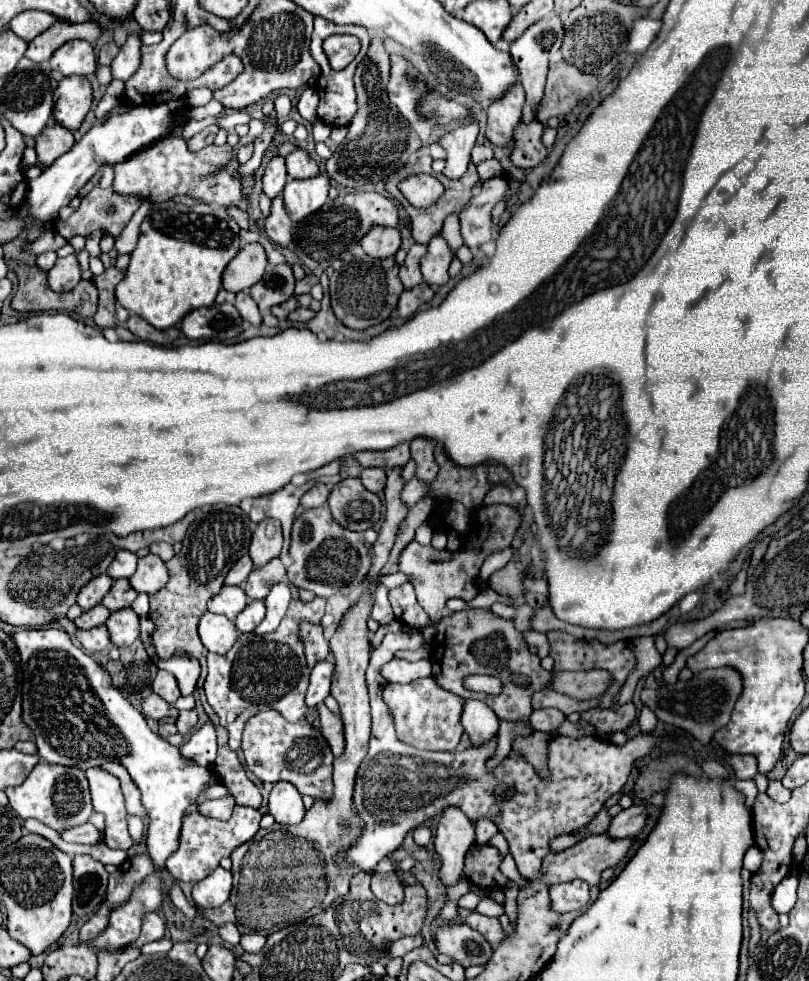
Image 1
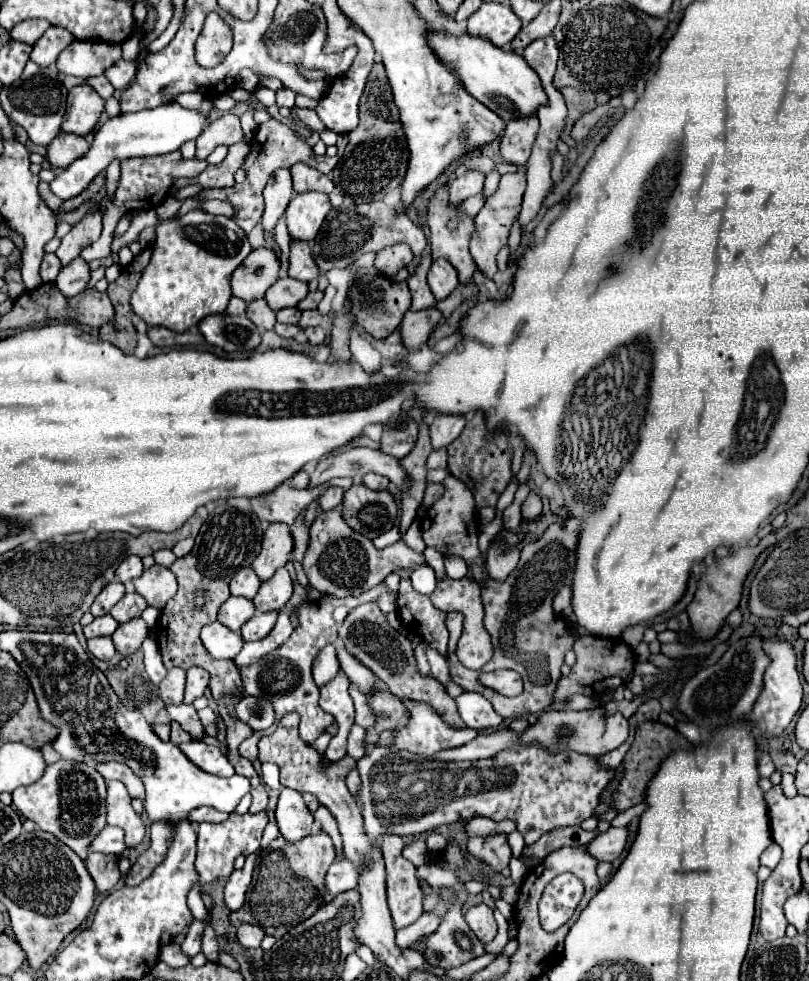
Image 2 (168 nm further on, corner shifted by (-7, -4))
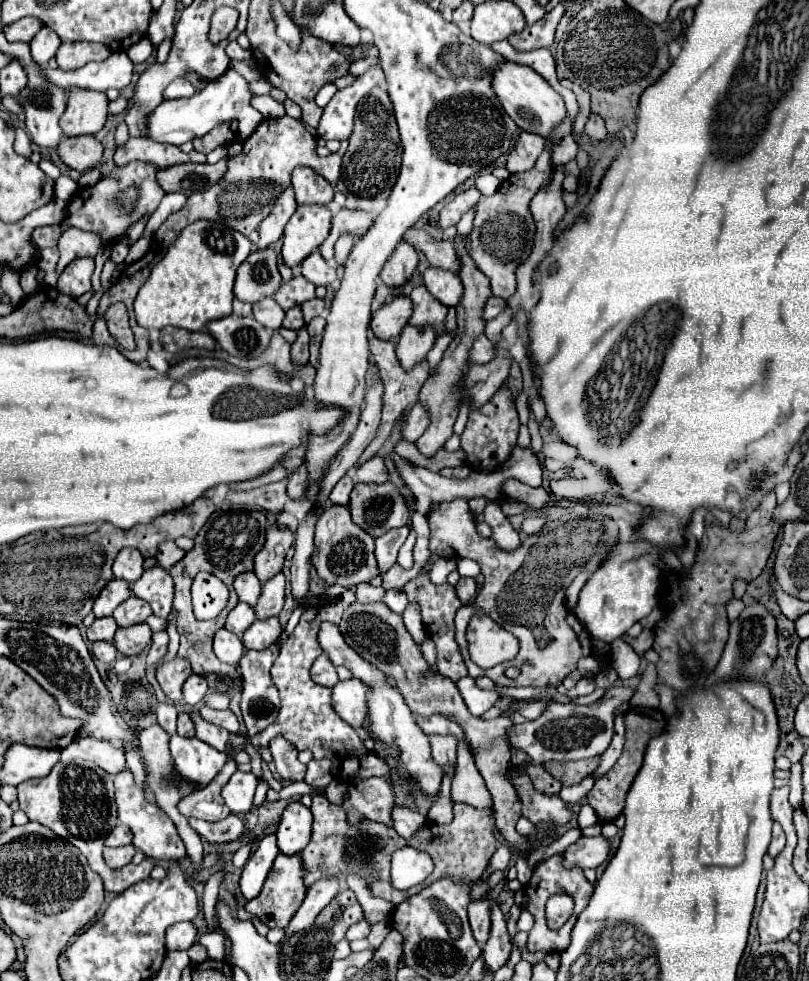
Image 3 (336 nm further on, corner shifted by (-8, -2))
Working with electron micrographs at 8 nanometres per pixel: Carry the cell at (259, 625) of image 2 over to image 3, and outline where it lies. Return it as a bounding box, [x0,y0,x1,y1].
[243,618,283,650]

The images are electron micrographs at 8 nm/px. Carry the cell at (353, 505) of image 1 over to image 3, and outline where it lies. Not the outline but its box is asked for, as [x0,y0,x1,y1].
[351,484,411,538]

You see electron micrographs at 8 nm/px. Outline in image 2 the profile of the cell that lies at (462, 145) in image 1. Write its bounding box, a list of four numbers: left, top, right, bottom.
[450,170,484,204]

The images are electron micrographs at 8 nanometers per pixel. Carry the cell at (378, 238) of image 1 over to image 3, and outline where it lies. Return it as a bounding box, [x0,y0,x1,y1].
[381,242,419,288]

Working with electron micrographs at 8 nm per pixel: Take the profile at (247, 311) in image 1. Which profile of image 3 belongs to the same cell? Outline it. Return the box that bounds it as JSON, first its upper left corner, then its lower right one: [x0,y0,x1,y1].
[253,298,285,330]

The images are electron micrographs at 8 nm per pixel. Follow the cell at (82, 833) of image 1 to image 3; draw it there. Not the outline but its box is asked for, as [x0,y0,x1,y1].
[107,824,131,846]

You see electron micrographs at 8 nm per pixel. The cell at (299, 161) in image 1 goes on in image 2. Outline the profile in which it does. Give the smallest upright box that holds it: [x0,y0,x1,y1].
[290,162,334,194]

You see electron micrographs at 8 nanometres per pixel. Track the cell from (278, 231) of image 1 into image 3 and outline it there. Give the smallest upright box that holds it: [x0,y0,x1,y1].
[301,252,339,286]

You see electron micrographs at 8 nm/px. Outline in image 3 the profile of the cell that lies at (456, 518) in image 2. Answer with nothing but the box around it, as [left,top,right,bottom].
[429,500,619,688]

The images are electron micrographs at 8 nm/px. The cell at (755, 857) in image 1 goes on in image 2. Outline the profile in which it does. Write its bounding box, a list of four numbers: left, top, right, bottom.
[760,844,782,868]

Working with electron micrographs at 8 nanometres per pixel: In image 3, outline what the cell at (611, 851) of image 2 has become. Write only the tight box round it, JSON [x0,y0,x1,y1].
[563,836,609,868]

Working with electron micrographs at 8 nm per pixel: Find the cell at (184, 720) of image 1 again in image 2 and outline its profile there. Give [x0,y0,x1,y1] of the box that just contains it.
[198,708,218,736]

